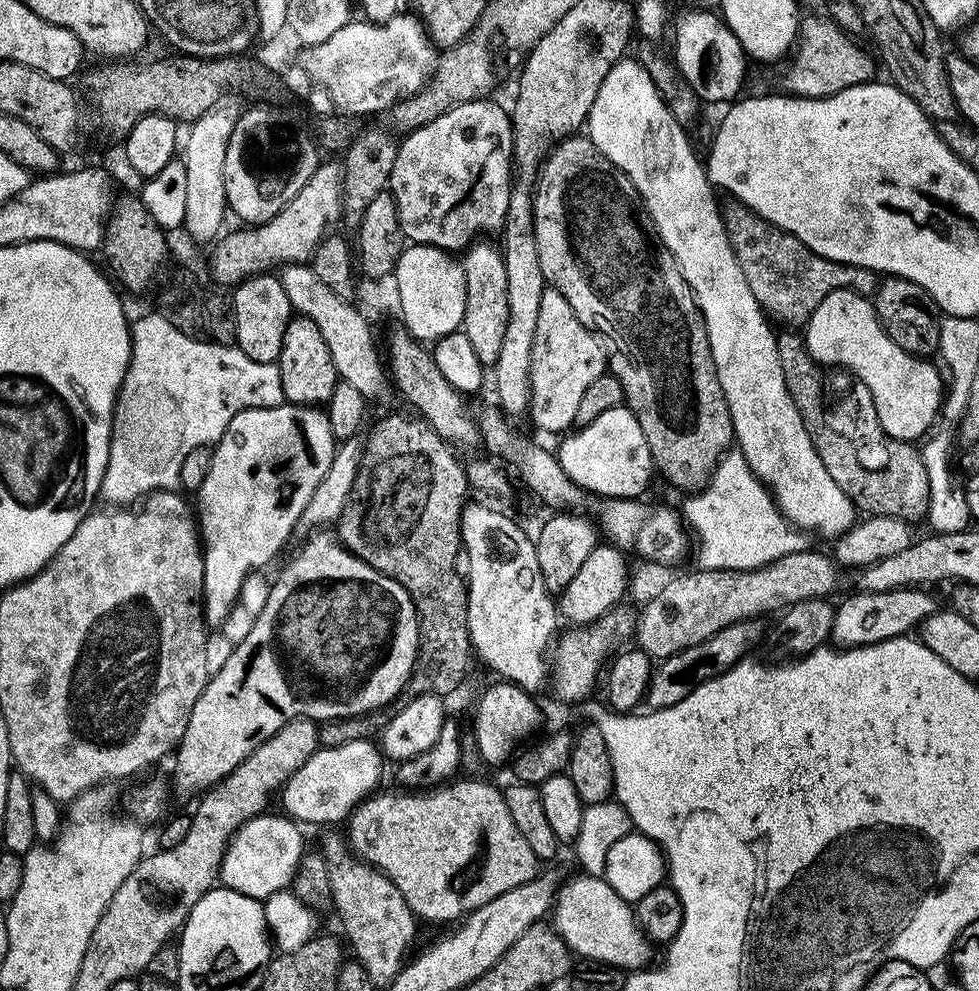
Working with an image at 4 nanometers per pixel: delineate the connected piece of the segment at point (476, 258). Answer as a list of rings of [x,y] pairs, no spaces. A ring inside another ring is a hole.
[[[473,242],[467,245],[462,256],[466,278],[466,310],[462,333],[468,339],[475,355],[480,358],[495,358],[502,346],[502,334],[506,334],[508,321],[508,283],[504,254],[492,244]],[[468,252],[468,253],[467,253]],[[465,255],[465,256],[464,256]]]

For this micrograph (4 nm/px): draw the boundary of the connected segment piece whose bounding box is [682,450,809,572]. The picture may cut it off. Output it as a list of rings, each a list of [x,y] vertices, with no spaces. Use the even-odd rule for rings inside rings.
[[[738,450],[725,452],[707,484],[687,499],[682,516],[687,527],[692,532],[696,531],[696,540],[700,543],[696,552],[700,568],[749,572],[766,566],[769,560],[803,552],[809,547],[809,533],[791,524],[780,513],[771,491],[764,487],[759,476],[753,474],[746,458]]]

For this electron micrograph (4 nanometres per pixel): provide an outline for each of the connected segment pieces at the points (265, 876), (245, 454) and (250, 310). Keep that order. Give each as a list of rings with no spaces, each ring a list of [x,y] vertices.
[[[287,815],[250,817],[228,841],[224,861],[220,863],[219,883],[226,888],[246,894],[250,898],[265,901],[275,892],[287,889],[295,878],[296,868],[306,851],[300,837],[301,825]]]
[[[285,402],[273,408],[244,408],[230,418],[225,432],[211,449],[212,461],[198,491],[198,532],[204,553],[204,617],[207,625],[219,627],[232,608],[232,595],[239,590],[244,575],[251,568],[270,563],[283,550],[292,527],[295,529],[299,525],[302,510],[306,510],[306,502],[310,502],[310,494],[314,494],[314,486],[318,486],[322,474],[330,470],[337,447],[327,411],[316,406]]]
[[[253,274],[237,283],[232,292],[232,309],[236,315],[235,347],[241,348],[247,356],[254,358],[254,362],[277,363],[286,326],[294,315],[279,275]]]

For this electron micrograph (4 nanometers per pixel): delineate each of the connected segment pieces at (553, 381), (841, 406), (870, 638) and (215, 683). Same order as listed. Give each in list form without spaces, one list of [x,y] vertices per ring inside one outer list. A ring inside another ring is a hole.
[[[545,287],[542,294],[542,306],[538,310],[538,330],[534,330],[534,346],[530,358],[530,417],[536,428],[544,432],[565,433],[575,422],[575,414],[590,382],[594,382],[606,372],[606,352],[597,333],[589,325],[582,323],[570,302],[556,288]]]
[[[797,329],[783,330],[784,332],[777,333],[776,341],[786,388],[794,398],[794,404],[802,416],[803,425],[806,426],[807,433],[810,434],[814,448],[818,451],[818,456],[822,459],[822,464],[826,467],[830,478],[838,483],[838,488],[850,498],[857,511],[865,515],[895,517],[909,524],[916,524],[918,520],[923,521],[928,515],[929,480],[923,460],[920,458],[921,451],[911,441],[896,439],[886,434],[878,418],[870,388],[860,381],[853,381],[849,390],[840,398],[841,401],[822,414],[824,398],[821,367],[811,357],[805,345],[805,337]]]
[[[912,586],[896,588],[894,591],[854,592],[854,595],[835,607],[831,633],[833,643],[835,641],[842,648],[859,647],[909,633],[937,611],[938,604],[927,592],[927,589]]]
[[[328,528],[317,529],[302,544],[302,546],[291,556],[280,572],[280,577],[272,584],[252,629],[244,636],[244,641],[233,647],[230,658],[217,673],[209,675],[208,684],[202,690],[198,702],[194,702],[194,710],[190,710],[190,718],[186,722],[186,730],[182,734],[179,744],[174,749],[176,756],[176,788],[180,792],[201,793],[203,790],[211,789],[225,776],[230,775],[235,768],[250,758],[258,746],[261,746],[271,735],[288,722],[300,717],[315,722],[327,722],[337,720],[351,720],[355,716],[365,716],[372,711],[387,708],[392,704],[391,700],[396,695],[403,693],[415,670],[416,656],[420,652],[420,620],[416,612],[415,603],[410,594],[396,581],[362,562],[354,553],[343,547],[339,536],[335,531]]]

